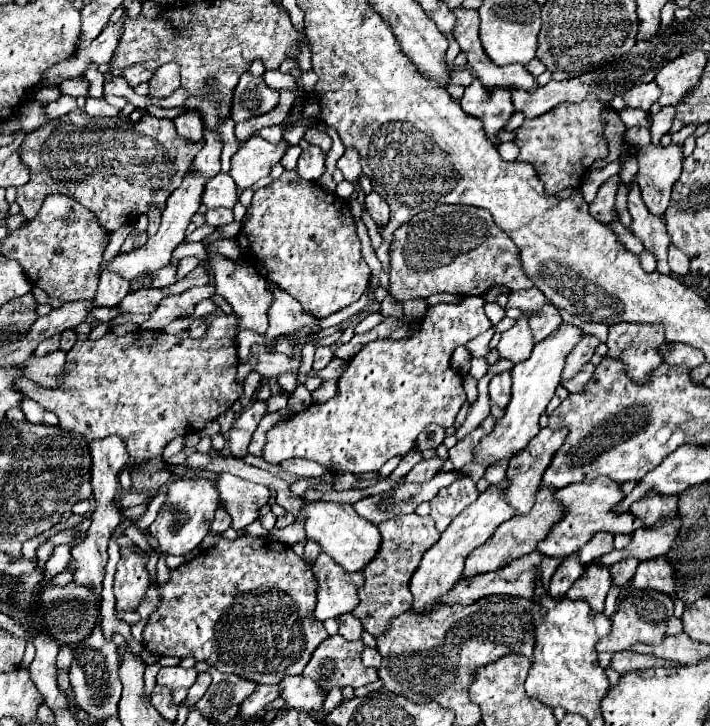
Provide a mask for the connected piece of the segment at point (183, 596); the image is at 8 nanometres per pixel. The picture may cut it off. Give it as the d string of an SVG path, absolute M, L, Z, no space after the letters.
M239 536L235 540L227 540L221 538L217 540L215 546L199 552L193 560L183 562L181 566L173 568L169 572L169 582L165 586L159 588L161 594L161 602L159 608L149 616L147 626L143 630L143 646L159 656L177 656L177 658L185 658L185 656L195 656L195 660L203 660L209 666L215 666L221 672L231 672L237 674L241 678L247 678L251 682L257 684L279 684L285 676L297 676L303 672L305 664L309 662L313 650L329 636L323 628L321 622L317 622L313 618L313 596L315 596L315 580L313 580L313 572L305 566L305 562L289 548L283 546L281 542L271 542L271 538L253 538L253 536Z

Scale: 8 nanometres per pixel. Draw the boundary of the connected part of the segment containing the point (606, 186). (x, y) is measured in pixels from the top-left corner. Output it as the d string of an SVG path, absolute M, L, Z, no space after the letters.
M613 176L609 178L607 182L601 184L599 192L597 192L597 198L593 200L593 204L589 206L591 210L591 216L601 222L601 224L611 224L615 220L619 220L619 214L617 214L617 208L615 208L615 196L617 196L617 188L621 184L621 178L619 176Z

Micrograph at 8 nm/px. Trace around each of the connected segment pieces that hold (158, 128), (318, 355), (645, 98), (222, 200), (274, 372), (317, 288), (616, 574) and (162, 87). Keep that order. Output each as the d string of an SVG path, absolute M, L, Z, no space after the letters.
M77 108L25 136L21 158L31 172L31 182L17 188L17 202L25 218L31 220L49 190L61 188L89 208L101 228L111 234L123 224L133 224L151 206L163 210L167 198L191 170L191 162L201 146L187 146L179 138L175 124L165 118L143 114L137 124L129 124L123 116L121 128L107 128L103 132L103 118L87 116L85 110Z
M317 346L315 350L315 362L313 362L313 370L323 370L333 358L333 352L329 346Z
M649 82L649 84L639 84L639 86L633 86L631 90L627 90L623 94L623 100L627 106L631 108L639 108L639 110L649 110L649 106L653 102L657 102L657 98L661 96L661 90L655 82Z
M219 174L211 178L203 192L203 204L207 208L233 208L239 202L237 186L229 174Z
M259 352L259 354L249 354L247 362L241 362L237 366L237 382L243 384L245 376L249 372L257 372L265 378L279 378L285 372L297 372L301 366L301 358L293 360L281 354L271 354L271 352Z
M283 172L281 178L273 180L271 186L255 192L249 214L247 224L237 234L243 260L251 264L257 274L263 274L263 278L271 280L301 302L301 306L315 318L327 318L329 314L347 308L363 296L369 286L371 270L361 256L357 226L347 202L337 198L333 192L323 190L317 182L303 182L297 172Z
M625 558L617 564L611 566L611 576L613 576L613 584L615 586L625 586L633 576L635 576L635 570L639 566L639 560L637 558Z
M169 62L167 66L155 70L149 80L149 96L155 98L167 98L177 88L179 88L179 66L175 66L175 62Z

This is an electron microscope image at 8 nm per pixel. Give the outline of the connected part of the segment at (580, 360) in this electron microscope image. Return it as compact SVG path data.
M583 334L581 340L573 346L573 350L567 356L565 368L563 368L563 378L569 378L571 374L577 374L593 356L595 348L601 344L601 340L597 336L591 334Z

